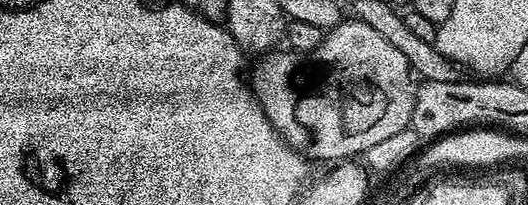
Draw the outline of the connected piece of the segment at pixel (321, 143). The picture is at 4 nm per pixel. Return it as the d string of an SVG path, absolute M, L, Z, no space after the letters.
M343 19L329 30L323 36L322 41L309 54L303 55L298 51L289 51L290 53L280 53L281 51L271 52L263 56L262 61L254 69L254 81L252 80L252 92L258 99L259 105L262 106L264 115L272 123L275 131L282 136L282 140L294 150L295 153L301 153L303 157L314 161L330 161L329 163L342 163L347 159L354 159L357 155L365 155L376 143L384 143L384 139L392 139L392 135L400 135L400 131L411 128L410 120L414 110L414 95L416 92L416 77L410 68L408 59L404 59L404 51L392 47L384 35L379 35L368 23L357 19Z

